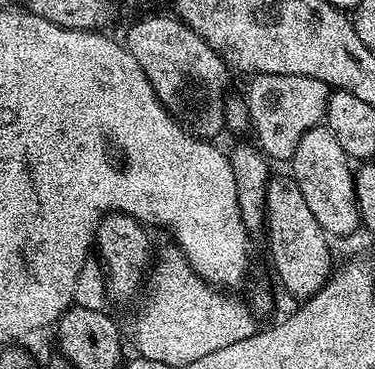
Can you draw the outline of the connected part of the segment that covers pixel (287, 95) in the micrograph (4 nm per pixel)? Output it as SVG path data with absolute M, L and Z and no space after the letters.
M258 75L251 83L246 106L251 130L256 130L255 142L269 160L291 160L301 137L324 123L330 89L314 77L297 75Z

